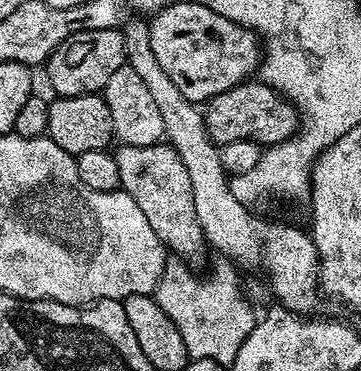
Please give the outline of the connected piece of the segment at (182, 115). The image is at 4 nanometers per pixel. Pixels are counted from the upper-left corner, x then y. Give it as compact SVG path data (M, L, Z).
M141 22L141 24L128 24L123 25L122 31L124 33L124 59L126 61L127 67L132 68L139 74L142 78L142 83L148 87L149 93L154 98L154 103L157 104L158 110L161 113L162 124L164 130L165 141L175 149L183 165L186 166L187 174L190 177L191 184L191 193L194 194L194 208L195 213L198 215L199 225L202 226L205 243L212 249L212 247L220 252L224 257L244 266L254 266L260 260L262 260L262 268L270 282L270 286L278 298L277 303L286 309L289 309L291 312L298 313L300 315L311 315L315 313L315 309L318 306L318 298L320 299L320 287L319 287L319 267L320 259L317 258L317 248L313 244L311 235L304 229L304 231L294 228L292 226L284 226L282 224L272 224L270 222L263 222L262 219L258 218L256 215L250 213L247 205L244 205L235 198L232 194L232 188L230 185L230 180L228 173L225 171L224 167L221 164L219 147L213 143L210 139L208 131L205 130L204 116L201 112L201 109L197 107L193 101L186 98L186 94L182 94L182 90L178 90L178 86L174 86L174 82L170 82L170 78L167 77L166 72L162 70L162 66L158 66L158 58L154 58L154 50L150 47L150 36L148 34L148 25L147 23Z

